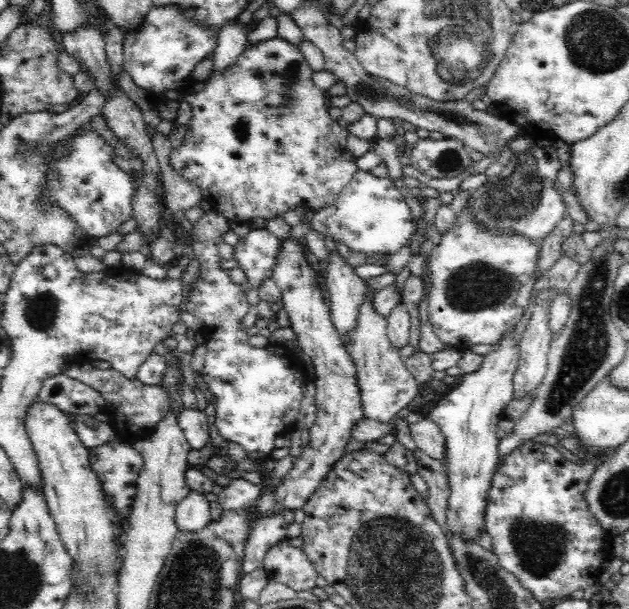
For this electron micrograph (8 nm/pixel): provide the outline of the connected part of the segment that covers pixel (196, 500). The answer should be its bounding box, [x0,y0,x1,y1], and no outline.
[174,489,212,533]

